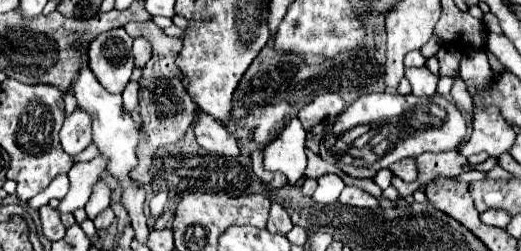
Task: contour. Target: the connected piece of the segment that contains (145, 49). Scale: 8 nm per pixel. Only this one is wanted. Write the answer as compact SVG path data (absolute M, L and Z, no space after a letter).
M143 37L133 41L133 59L135 59L135 67L143 67L151 57L151 45L149 41L145 41Z

